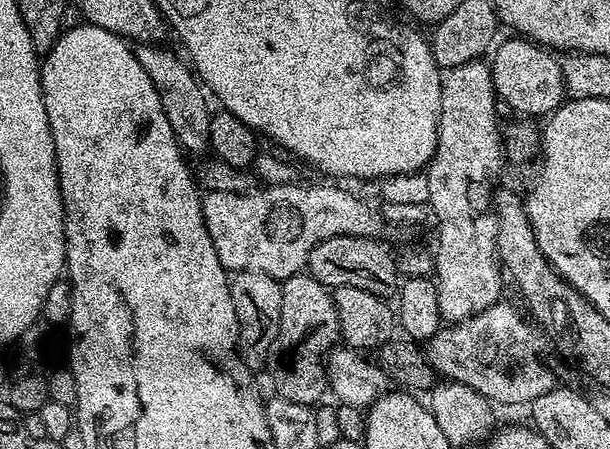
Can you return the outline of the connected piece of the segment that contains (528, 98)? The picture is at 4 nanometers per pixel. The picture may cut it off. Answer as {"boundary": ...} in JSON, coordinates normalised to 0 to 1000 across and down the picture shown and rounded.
{"boundary":[[[854,80],[820,94],[807,114],[805,131],[807,169],[813,216],[841,245],[854,252],[849,256],[874,258],[902,256],[911,238],[923,232],[928,216],[925,178],[915,131],[892,105]]]}

